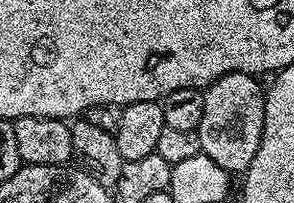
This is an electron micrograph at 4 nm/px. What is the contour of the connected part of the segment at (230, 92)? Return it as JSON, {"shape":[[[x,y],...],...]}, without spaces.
{"shape":[[[234,71],[203,91],[205,114],[198,129],[201,152],[228,173],[247,172],[253,157],[257,157],[265,125],[265,87],[259,83],[256,76]]]}

